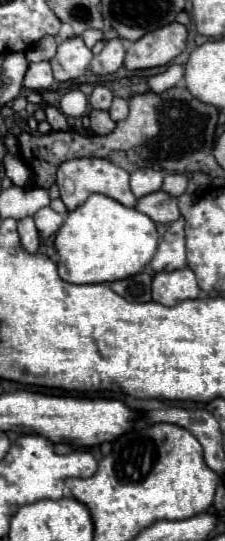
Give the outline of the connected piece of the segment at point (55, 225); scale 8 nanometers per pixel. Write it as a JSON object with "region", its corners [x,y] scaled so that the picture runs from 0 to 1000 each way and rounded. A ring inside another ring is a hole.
{"region":[[[209,381],[209,384],[182,384],[182,388],[147,399],[147,407],[156,407],[156,418],[164,418],[164,425],[173,425],[173,436],[191,436],[191,440],[236,436],[236,433],[271,421],[271,414],[280,414],[280,399],[253,396],[244,388],[227,388],[218,381]]]}

